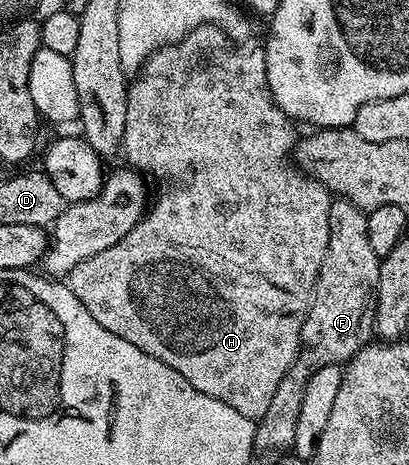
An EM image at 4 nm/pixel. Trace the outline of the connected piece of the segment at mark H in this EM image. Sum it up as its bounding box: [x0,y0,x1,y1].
[66,23,333,421]

